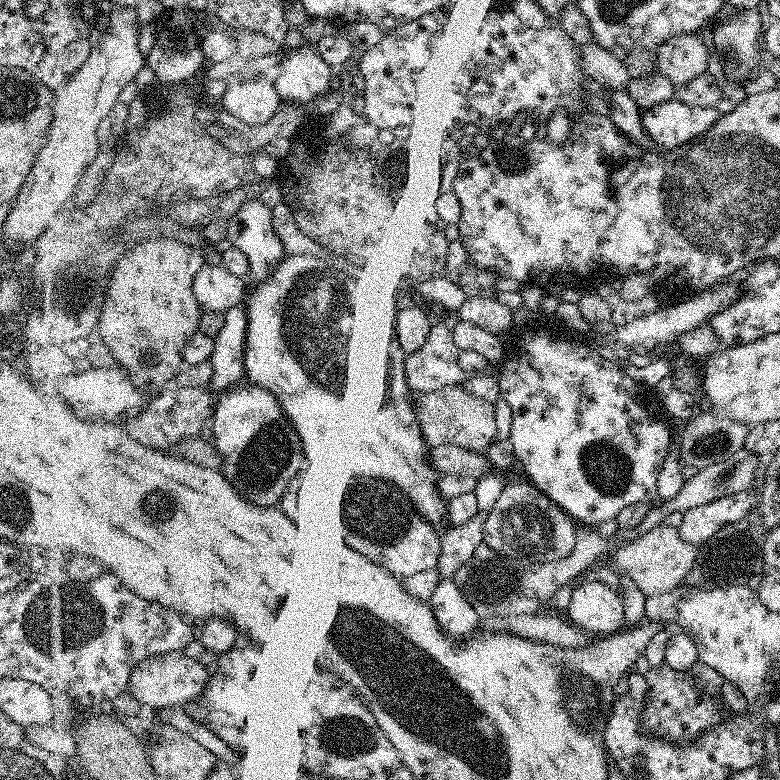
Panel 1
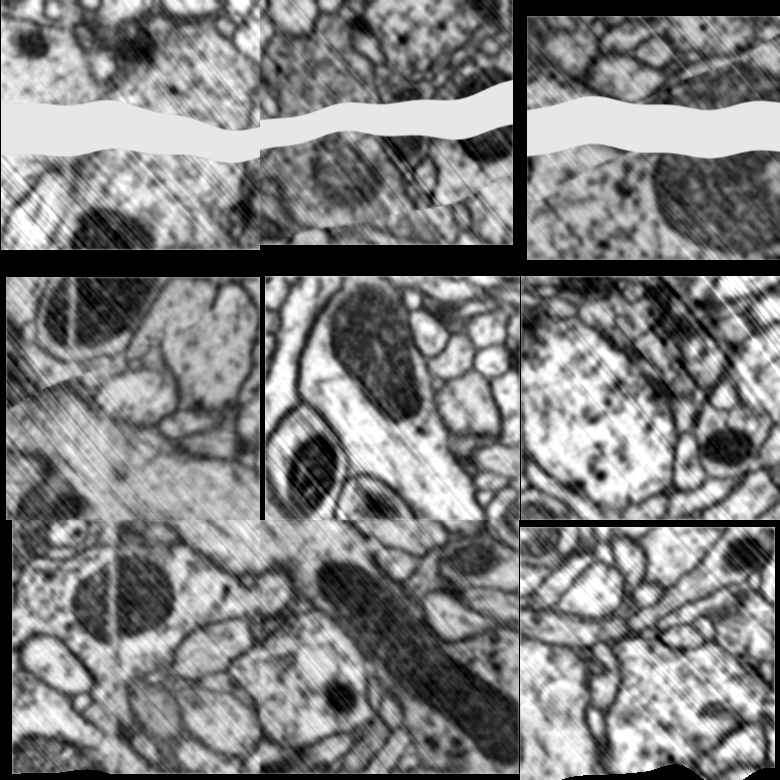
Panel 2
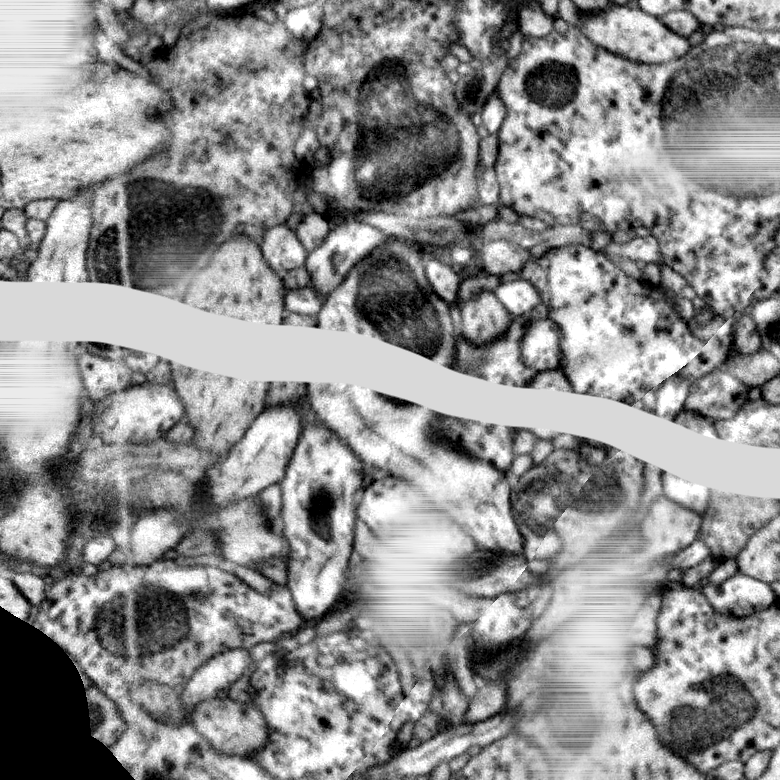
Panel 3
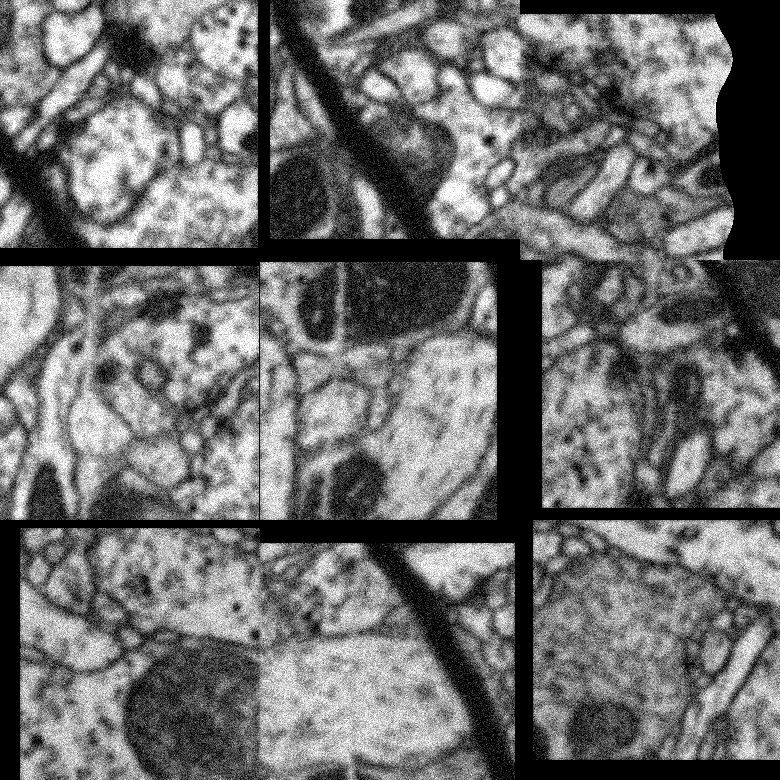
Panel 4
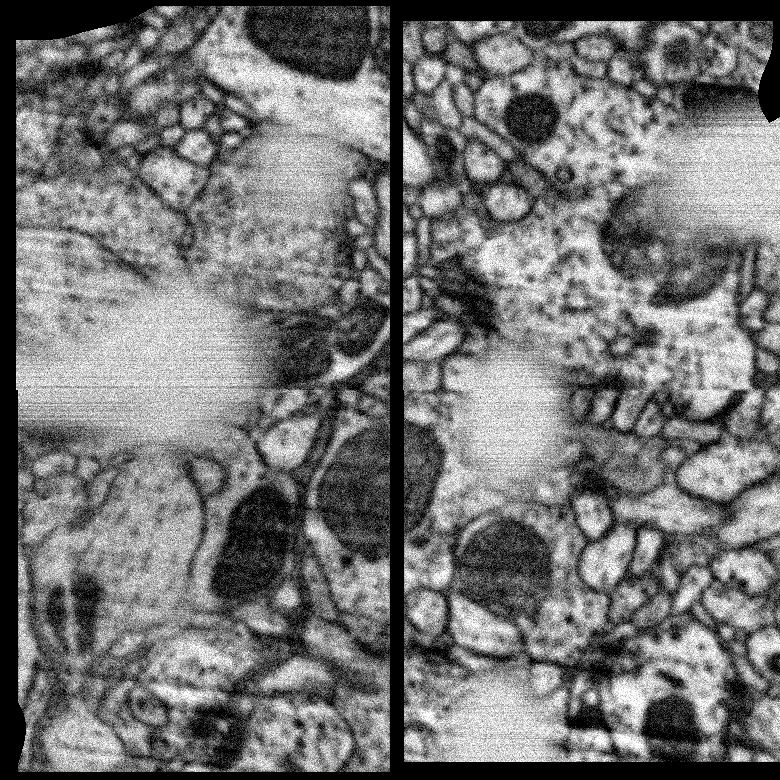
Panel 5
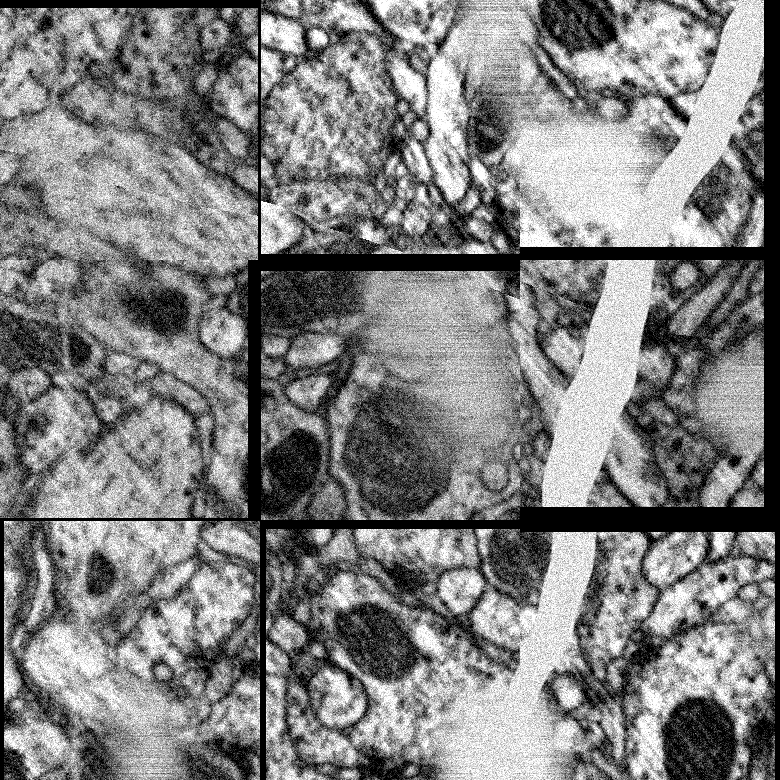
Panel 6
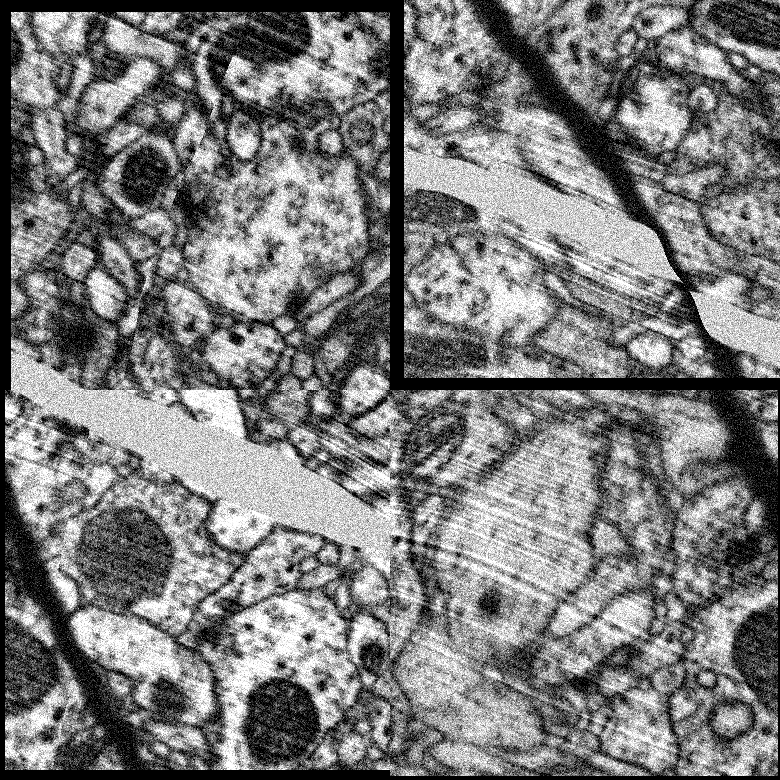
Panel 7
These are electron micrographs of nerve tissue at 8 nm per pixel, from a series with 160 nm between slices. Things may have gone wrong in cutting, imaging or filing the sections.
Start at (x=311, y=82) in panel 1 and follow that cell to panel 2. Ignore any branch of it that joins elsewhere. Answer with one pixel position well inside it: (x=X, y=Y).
(x=293, y=4)

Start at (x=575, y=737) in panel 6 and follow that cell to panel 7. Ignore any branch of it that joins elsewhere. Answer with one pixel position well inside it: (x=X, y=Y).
(x=193, y=741)

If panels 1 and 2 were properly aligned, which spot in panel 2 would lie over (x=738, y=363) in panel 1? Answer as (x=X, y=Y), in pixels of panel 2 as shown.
(x=742, y=354)

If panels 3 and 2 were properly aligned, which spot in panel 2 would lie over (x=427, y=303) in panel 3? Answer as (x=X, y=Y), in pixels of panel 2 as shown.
(x=408, y=361)

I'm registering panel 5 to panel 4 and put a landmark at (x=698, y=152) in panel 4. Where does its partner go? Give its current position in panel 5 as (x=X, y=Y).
(x=697, y=403)

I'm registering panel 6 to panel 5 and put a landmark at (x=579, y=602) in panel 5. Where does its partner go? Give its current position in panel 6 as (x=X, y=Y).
(x=622, y=606)

